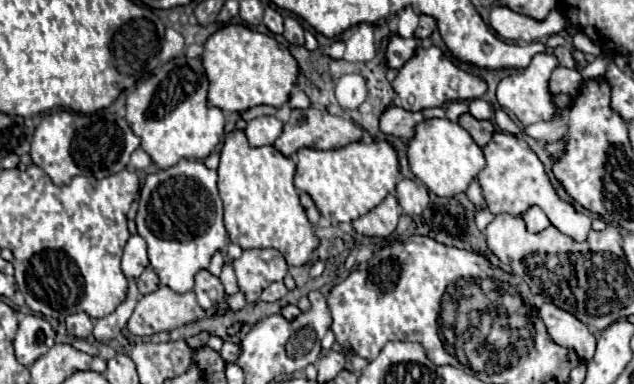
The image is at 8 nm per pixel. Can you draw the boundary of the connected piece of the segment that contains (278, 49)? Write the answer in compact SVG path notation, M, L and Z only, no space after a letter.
M241 24L219 28L205 42L203 66L209 78L207 102L223 112L243 112L259 104L281 110L289 102L291 90L297 86L299 66L289 48L267 34L253 32Z

